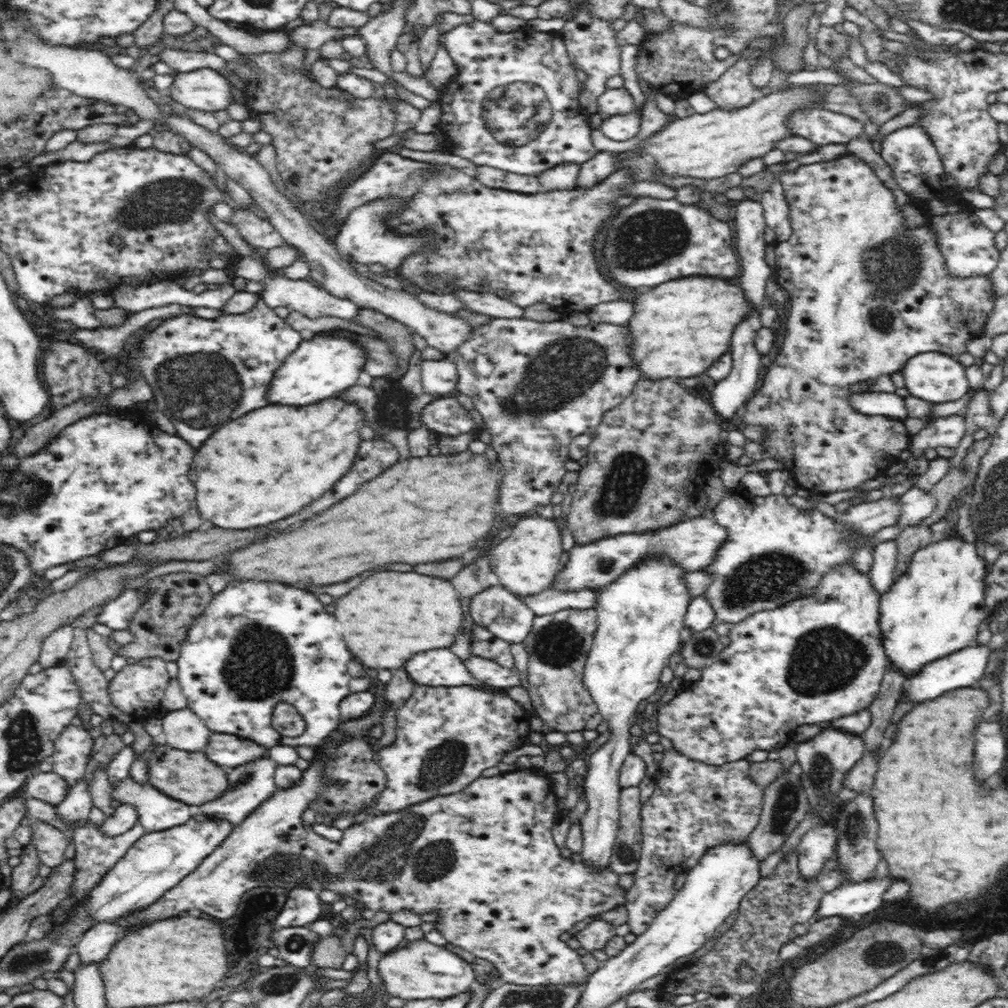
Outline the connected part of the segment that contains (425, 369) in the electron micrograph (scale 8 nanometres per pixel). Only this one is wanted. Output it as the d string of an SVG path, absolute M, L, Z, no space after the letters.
M444 358L442 360L423 360L421 364L421 381L423 392L434 398L446 396L457 391L459 379L457 364Z

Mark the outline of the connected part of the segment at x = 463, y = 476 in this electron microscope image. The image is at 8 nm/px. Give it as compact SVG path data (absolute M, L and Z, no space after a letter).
M466 451L460 454L454 455L442 455L437 456L425 456L421 458L410 457L408 460L402 460L388 468L384 474L380 474L378 478L366 482L364 486L360 486L360 490L352 496L352 498L346 498L344 502L338 502L336 506L332 506L330 510L318 514L316 518L304 522L298 530L294 532L286 532L286 534L276 534L268 540L262 540L258 544L252 544L252 546L246 546L242 550L236 550L230 554L230 572L222 572L228 576L229 580L266 580L266 582L282 582L282 584L292 584L292 586L298 586L298 588L304 588L304 586L324 586L324 584L336 584L336 582L344 582L344 580L350 580L366 570L374 570L382 564L396 564L396 562L402 562L402 564L428 564L428 562L444 562L444 560L452 560L452 558L460 558L464 552L468 550L476 550L480 548L478 542L482 538L488 536L488 532L494 528L496 524L496 504L498 504L498 498L500 498L500 490L498 486L503 486L503 468L499 466L499 462L492 462L486 458L486 455L475 454L474 452Z

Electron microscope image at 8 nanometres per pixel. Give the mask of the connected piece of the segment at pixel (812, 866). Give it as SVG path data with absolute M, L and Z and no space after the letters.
M835 825L813 826L801 838L797 845L797 868L808 882L826 869L826 862L834 858L837 847Z

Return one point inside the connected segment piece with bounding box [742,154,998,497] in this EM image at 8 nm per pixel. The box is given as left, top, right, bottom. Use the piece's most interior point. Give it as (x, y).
(862, 304)

